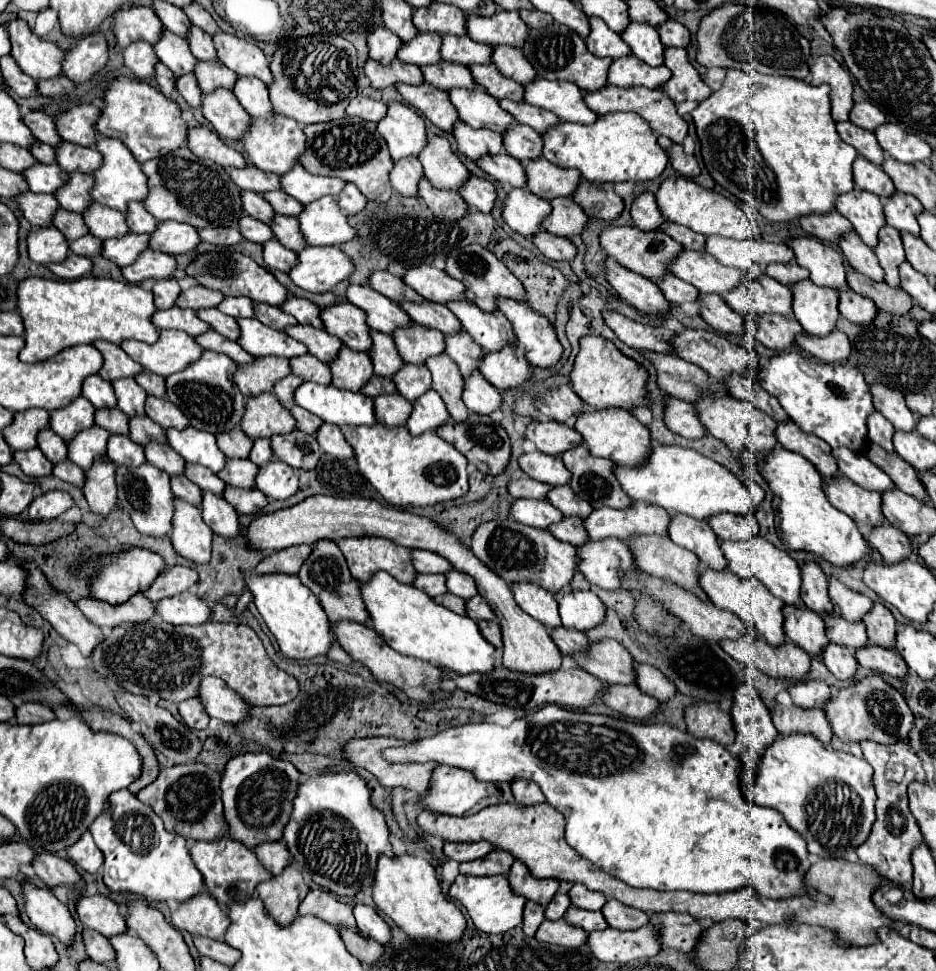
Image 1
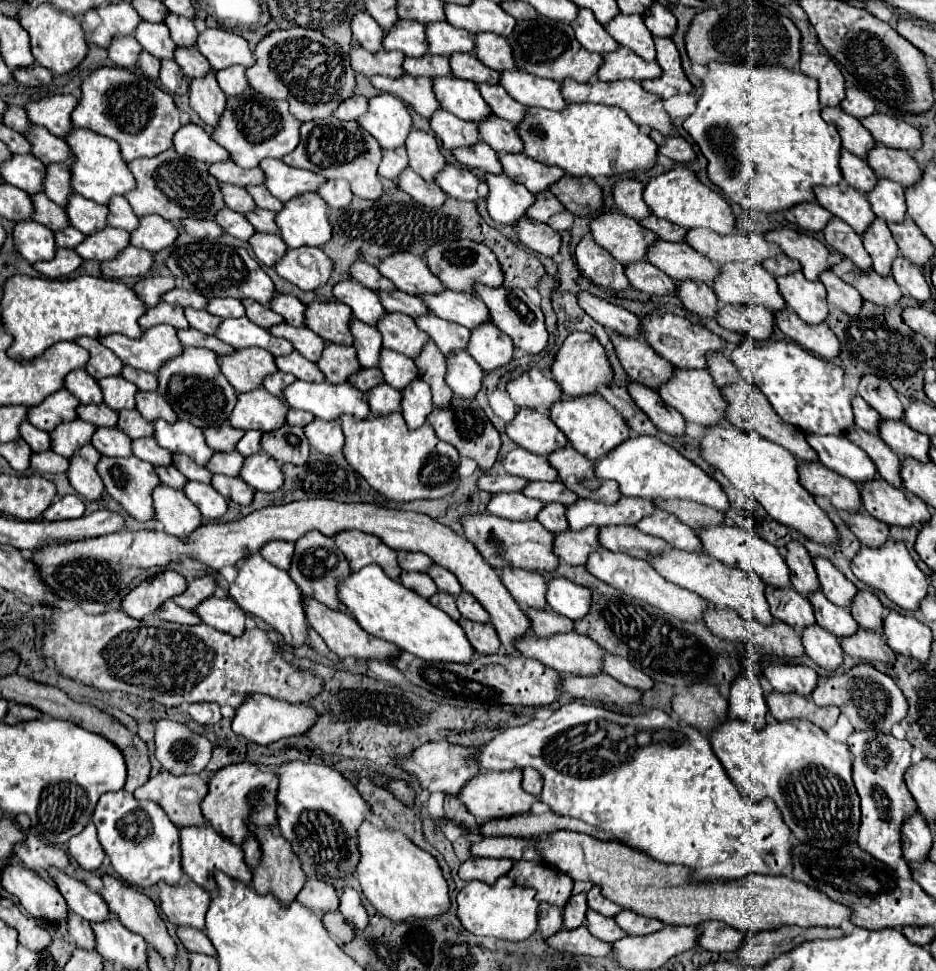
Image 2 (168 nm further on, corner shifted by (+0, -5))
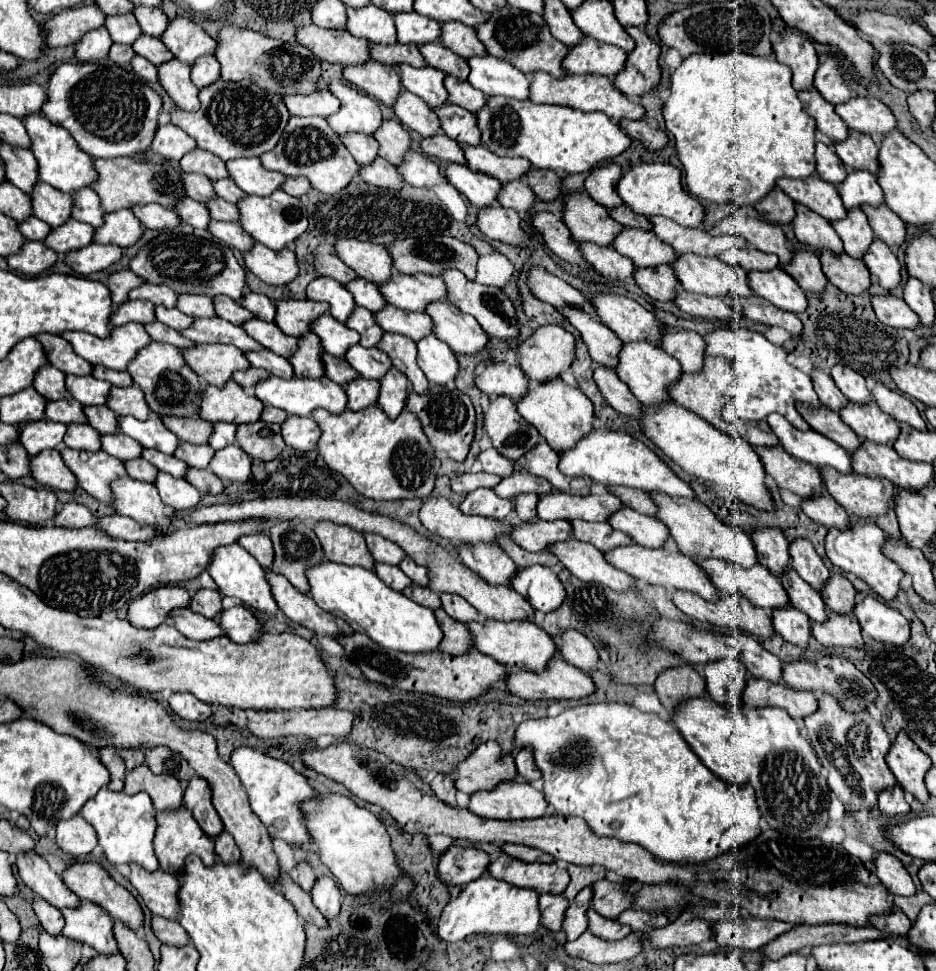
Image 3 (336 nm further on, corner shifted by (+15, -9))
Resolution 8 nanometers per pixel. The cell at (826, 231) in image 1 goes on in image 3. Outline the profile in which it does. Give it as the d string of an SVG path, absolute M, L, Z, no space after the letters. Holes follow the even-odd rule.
M774 188L772 196L764 196L764 200L760 200L760 204L754 204L754 208L760 218L774 224L788 224L796 216L794 200L786 196L780 188Z

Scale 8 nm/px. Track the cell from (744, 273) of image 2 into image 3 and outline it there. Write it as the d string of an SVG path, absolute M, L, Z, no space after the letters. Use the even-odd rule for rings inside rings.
M678 254L676 264L672 264L678 282L684 290L706 294L706 296L724 296L728 292L736 292L740 296L750 296L752 290L748 286L748 274L730 266L720 258L706 258L696 254Z

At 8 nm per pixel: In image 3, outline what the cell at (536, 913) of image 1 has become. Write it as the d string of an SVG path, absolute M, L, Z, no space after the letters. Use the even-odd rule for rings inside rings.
M542 894L540 896L540 912L542 912L542 924L550 928L552 932L562 930L564 912L570 906L568 898L564 894Z

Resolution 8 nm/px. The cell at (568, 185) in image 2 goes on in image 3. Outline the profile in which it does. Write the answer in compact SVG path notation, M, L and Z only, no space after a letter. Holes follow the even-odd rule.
M530 168L524 178L528 186L534 190L534 194L542 200L554 200L560 194L560 176L556 172Z

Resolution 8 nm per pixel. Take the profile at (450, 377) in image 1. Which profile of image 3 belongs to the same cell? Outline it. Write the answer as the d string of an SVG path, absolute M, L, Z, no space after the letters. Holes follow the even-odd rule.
M384 334L378 348L390 356L392 364L400 372L406 374L414 392L426 392L428 390L428 380L426 380L424 372L420 370L420 366L416 364L418 350L416 350L414 340L408 340L406 336L400 336L400 334Z

